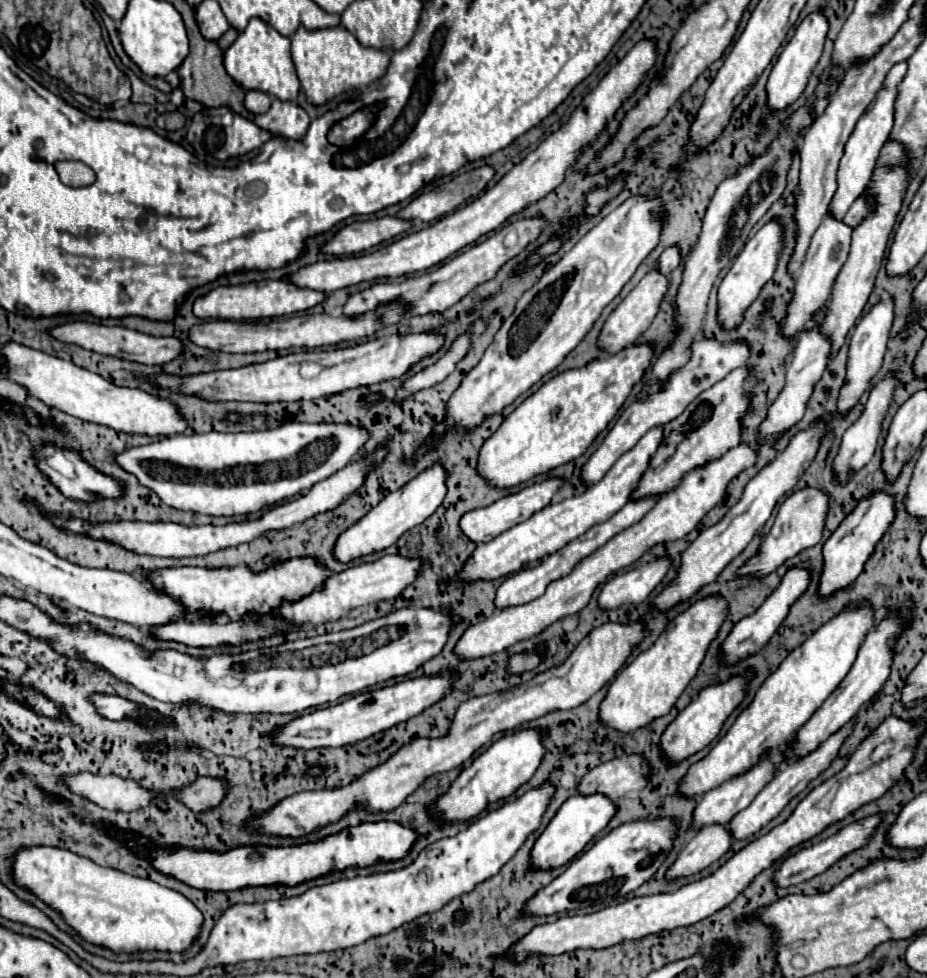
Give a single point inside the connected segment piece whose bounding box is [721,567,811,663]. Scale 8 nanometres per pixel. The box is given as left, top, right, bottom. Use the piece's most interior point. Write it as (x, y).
(752, 632)

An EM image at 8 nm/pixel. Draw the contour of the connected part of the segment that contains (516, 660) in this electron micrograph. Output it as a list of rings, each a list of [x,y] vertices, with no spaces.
[[[533,651],[533,653],[521,653],[521,655],[513,655],[509,659],[509,673],[523,673],[523,671],[529,671],[529,669],[535,669],[541,661],[541,655],[539,651]]]

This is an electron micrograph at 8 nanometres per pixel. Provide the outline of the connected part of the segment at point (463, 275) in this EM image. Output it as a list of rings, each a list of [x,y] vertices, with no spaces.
[[[525,219],[525,221],[509,223],[507,227],[499,229],[495,235],[491,235],[487,241],[483,241],[481,245],[471,247],[469,251],[447,261],[433,273],[427,273],[417,279],[407,279],[403,283],[379,283],[379,285],[373,285],[361,293],[355,293],[345,303],[343,317],[359,317],[369,311],[375,311],[381,305],[395,303],[395,301],[401,301],[401,305],[405,307],[405,317],[417,317],[417,315],[427,315],[427,313],[435,313],[435,311],[441,313],[441,311],[449,309],[451,305],[455,305],[461,297],[465,297],[477,285],[493,279],[495,273],[509,259],[519,255],[531,241],[535,241],[539,237],[539,231],[543,225],[545,225],[545,219]]]

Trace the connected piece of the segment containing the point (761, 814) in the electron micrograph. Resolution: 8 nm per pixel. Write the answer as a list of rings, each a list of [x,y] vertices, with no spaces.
[[[843,725],[839,731],[835,731],[835,735],[829,735],[829,739],[825,739],[823,743],[819,743],[819,747],[817,747],[815,751],[811,751],[811,755],[805,755],[803,759],[799,759],[799,763],[787,763],[787,767],[781,769],[781,771],[773,777],[773,781],[771,781],[769,785],[765,785],[765,789],[753,799],[753,803],[751,803],[749,807],[745,807],[743,811],[739,811],[739,813],[731,819],[729,829],[731,829],[733,837],[735,837],[735,839],[751,837],[751,835],[757,833],[761,827],[765,827],[771,819],[775,819],[795,795],[799,795],[813,779],[819,777],[821,771],[825,771],[825,769],[833,763],[835,755],[839,753],[839,747],[843,745],[843,739],[847,739],[847,735],[851,735],[851,731],[853,731],[851,725]]]

